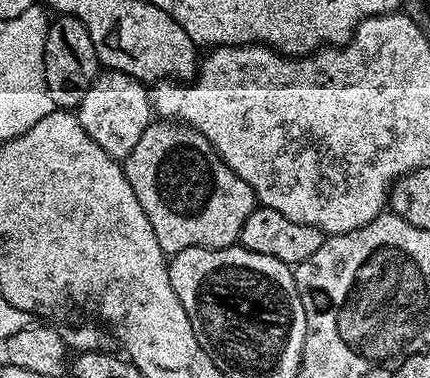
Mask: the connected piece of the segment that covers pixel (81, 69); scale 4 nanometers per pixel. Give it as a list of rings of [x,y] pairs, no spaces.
[[[55,16],[46,26],[44,39],[44,79],[55,106],[67,111],[77,110],[99,72],[100,62],[96,47],[92,47],[92,35],[88,35],[88,27],[84,27],[84,23],[75,17]]]

